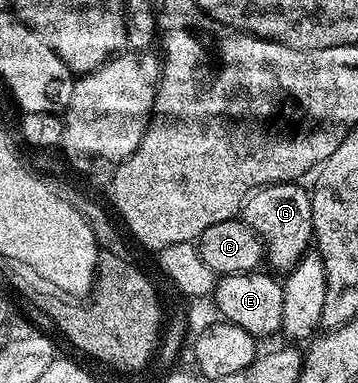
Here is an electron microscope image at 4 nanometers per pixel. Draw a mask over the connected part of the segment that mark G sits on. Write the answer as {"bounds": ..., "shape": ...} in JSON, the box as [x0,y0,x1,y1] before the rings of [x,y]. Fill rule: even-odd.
{"bounds":[241,181,315,271],"shape":[[[282,181],[280,185],[261,185],[258,189],[255,190],[255,192],[250,193],[247,197],[247,200],[243,203],[243,208],[241,210],[241,219],[245,222],[245,224],[248,225],[248,227],[250,227],[250,229],[255,230],[256,235],[263,238],[263,243],[265,246],[265,261],[268,266],[270,264],[272,265],[272,267],[270,266],[272,270],[283,269],[282,271],[290,271],[312,248],[315,232],[313,231],[313,211],[311,210],[311,195],[306,188],[303,190],[301,186],[302,184],[292,183],[290,181]]]}

